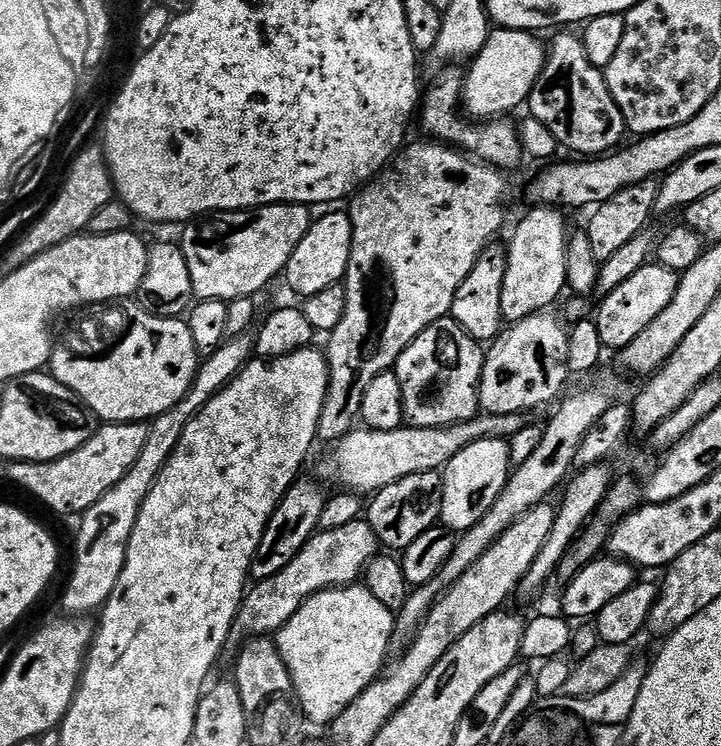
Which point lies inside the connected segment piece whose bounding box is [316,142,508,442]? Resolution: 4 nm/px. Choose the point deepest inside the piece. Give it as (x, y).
(418, 227)

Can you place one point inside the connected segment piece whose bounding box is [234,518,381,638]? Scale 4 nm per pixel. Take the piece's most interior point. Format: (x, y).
(333, 558)

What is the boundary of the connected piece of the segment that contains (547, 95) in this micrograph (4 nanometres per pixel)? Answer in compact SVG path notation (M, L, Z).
M557 31L552 44L550 40L544 69L528 95L526 108L532 111L531 119L537 120L553 141L572 152L581 152L581 157L596 158L611 153L626 136L624 119L604 81L603 71L590 62L583 39L568 32L571 31Z

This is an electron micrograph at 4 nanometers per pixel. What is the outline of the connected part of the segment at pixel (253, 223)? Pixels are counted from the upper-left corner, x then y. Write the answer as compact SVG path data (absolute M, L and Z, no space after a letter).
M267 204L264 208L243 212L221 212L213 219L216 221L206 225L201 232L192 228L196 226L185 227L184 237L179 237L178 243L184 249L186 266L190 266L193 297L197 301L225 302L255 297L256 292L283 273L296 243L306 234L309 221L296 216L296 212L295 204Z

